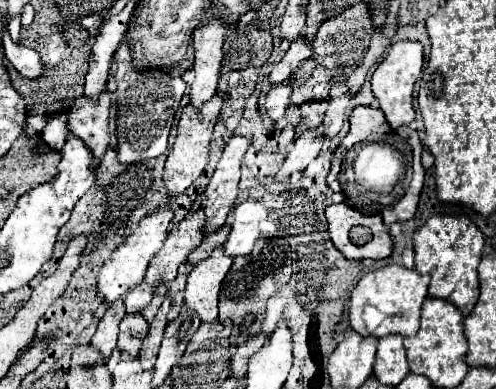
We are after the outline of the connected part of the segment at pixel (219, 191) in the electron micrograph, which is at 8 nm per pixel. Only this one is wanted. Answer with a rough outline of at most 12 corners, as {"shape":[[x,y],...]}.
{"shape":[[235,136],[191,210],[205,212],[205,234],[217,232],[237,198],[249,140]]}

